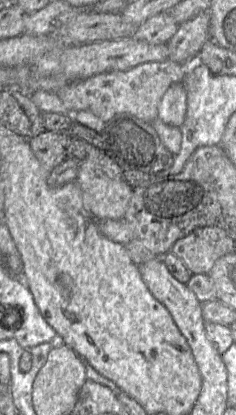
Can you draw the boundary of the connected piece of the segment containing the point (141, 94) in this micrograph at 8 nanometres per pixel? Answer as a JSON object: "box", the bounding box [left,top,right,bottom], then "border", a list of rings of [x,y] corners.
{"box":[55,59,187,122],"border":[[[170,59],[151,61],[127,70],[100,73],[85,80],[74,81],[55,93],[72,114],[87,110],[107,122],[118,113],[129,113],[152,122],[158,117],[158,107],[164,93],[172,84],[183,80],[187,67],[187,64]]]}

